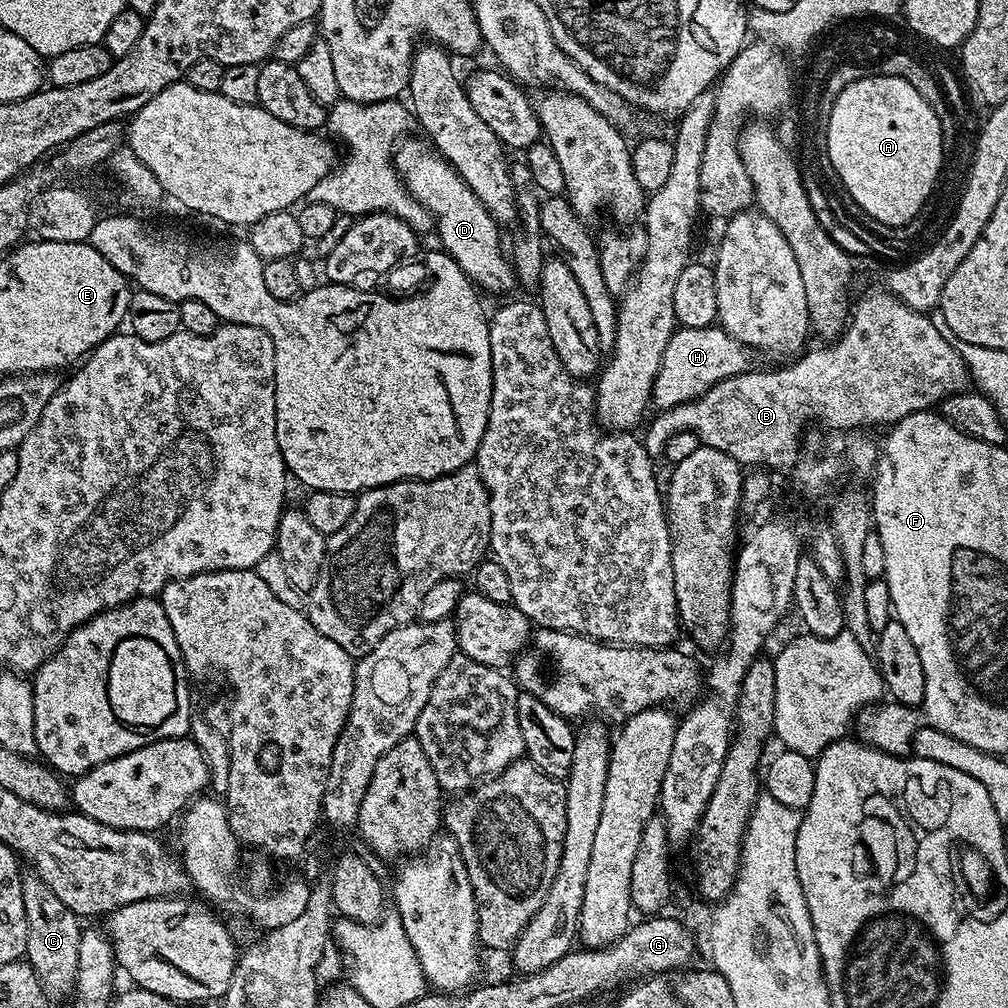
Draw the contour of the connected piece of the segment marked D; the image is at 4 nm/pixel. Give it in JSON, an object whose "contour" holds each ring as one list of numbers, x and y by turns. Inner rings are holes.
{"contour":[[404,138,399,141,398,147,394,152,394,163,400,178,404,182,408,193,415,198,419,204,426,206,426,210,432,213,436,218,436,232,440,236,439,247,452,257,454,262,458,262,458,266,473,281,477,289,485,288,488,292,508,292,513,287,517,287,515,267,506,255,506,248,500,245,501,225,496,223,495,218,488,213,486,206,482,206,482,202,474,194,474,190,470,190,470,186,466,186,466,182,458,173,453,170,451,164,440,155,439,152,433,150,423,139,408,140]]}

